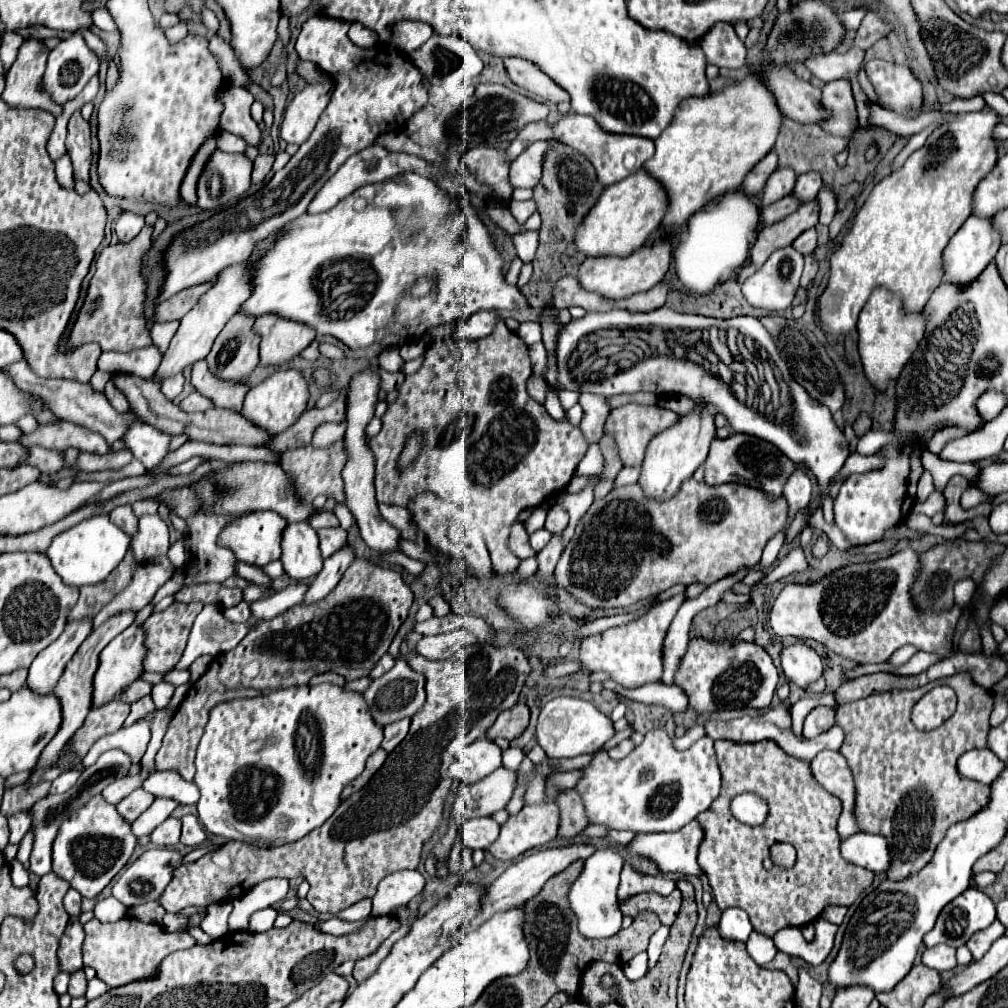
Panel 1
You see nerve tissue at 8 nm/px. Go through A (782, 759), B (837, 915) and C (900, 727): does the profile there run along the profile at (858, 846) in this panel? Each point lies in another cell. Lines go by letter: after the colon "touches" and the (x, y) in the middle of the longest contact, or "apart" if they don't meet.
A: touches (854, 863)
B: apart
C: touches (887, 845)

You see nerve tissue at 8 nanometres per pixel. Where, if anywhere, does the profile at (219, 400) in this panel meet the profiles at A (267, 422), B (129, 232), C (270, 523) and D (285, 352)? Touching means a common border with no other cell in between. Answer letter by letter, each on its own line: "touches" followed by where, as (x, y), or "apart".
A: touches (245, 398)
B: apart
C: apart
D: apart

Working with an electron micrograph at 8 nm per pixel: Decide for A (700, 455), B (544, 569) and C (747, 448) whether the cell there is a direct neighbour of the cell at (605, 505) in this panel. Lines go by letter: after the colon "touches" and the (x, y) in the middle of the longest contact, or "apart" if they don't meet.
A: touches (661, 500)
B: touches (558, 561)
C: touches (761, 490)

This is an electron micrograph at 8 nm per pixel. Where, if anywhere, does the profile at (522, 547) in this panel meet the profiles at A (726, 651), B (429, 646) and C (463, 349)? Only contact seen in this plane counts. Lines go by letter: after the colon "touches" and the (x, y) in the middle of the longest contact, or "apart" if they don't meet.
A: apart
B: apart
C: touches (508, 545)

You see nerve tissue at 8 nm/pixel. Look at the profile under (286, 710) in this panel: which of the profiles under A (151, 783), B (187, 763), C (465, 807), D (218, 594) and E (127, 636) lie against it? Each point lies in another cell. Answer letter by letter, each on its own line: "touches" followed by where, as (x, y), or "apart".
A: touches (198, 790)
B: touches (230, 701)
C: apart
D: apart
E: apart

